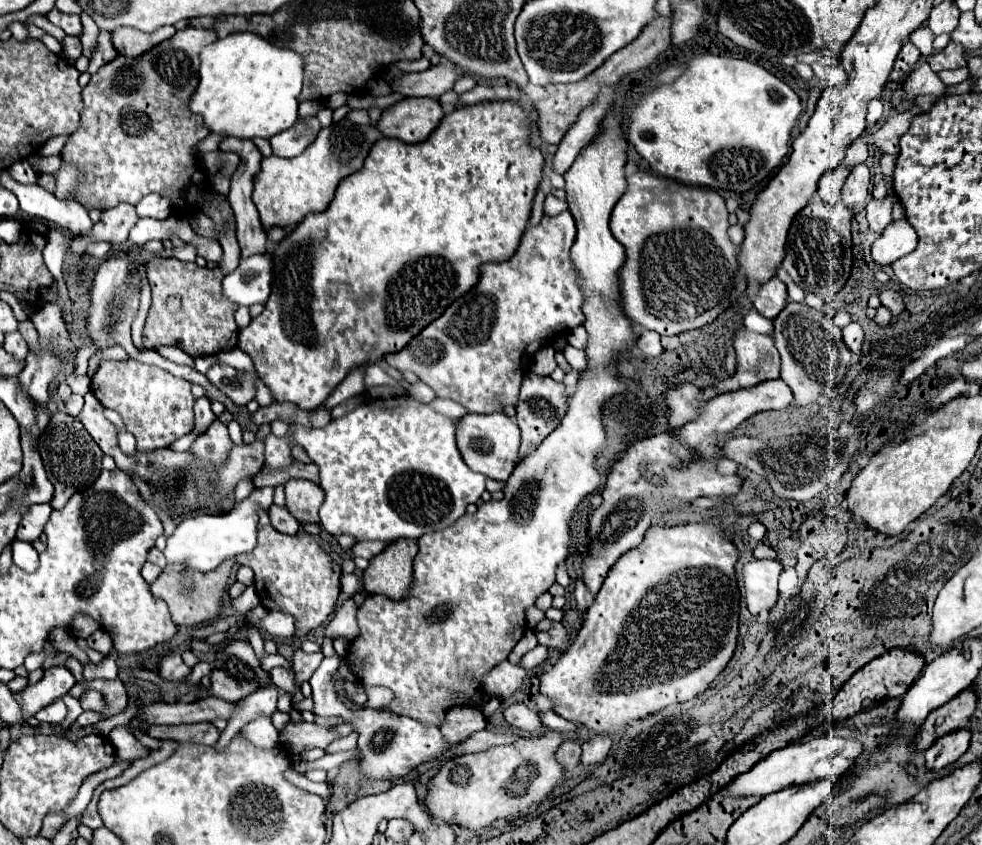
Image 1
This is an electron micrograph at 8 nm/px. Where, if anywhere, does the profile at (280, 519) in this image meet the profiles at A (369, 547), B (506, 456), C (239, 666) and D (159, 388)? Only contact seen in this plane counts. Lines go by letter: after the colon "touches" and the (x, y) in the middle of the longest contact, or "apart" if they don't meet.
A: apart
B: apart
C: apart
D: apart

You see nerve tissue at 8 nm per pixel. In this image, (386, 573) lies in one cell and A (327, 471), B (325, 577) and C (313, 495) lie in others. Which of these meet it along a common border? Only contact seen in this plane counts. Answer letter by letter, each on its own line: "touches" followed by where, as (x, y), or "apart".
A: touches (403, 537)
B: apart
C: apart

